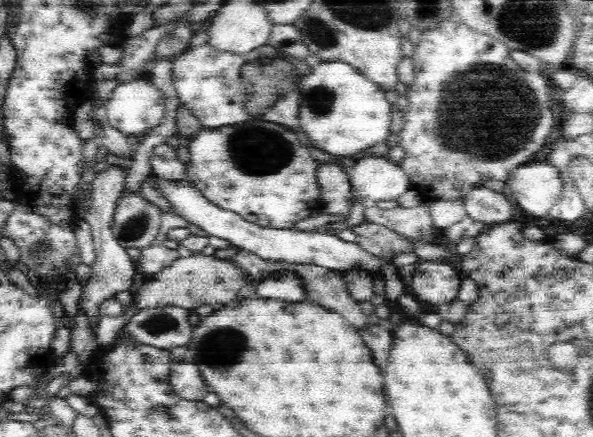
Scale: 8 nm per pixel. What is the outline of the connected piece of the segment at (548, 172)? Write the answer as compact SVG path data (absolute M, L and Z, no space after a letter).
M533 162L533 164L519 165L508 176L503 192L521 210L525 210L529 214L535 214L535 216L549 218L553 205L560 199L564 189L559 171L560 169L557 169L549 162Z

